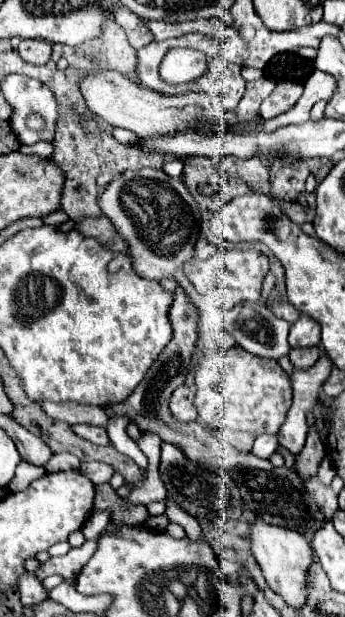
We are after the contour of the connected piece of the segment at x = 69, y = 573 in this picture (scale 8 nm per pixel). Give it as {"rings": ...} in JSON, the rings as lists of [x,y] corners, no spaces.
{"rings":[[[86,541],[82,547],[78,547],[78,549],[70,549],[70,553],[66,553],[66,555],[62,555],[62,557],[50,557],[48,561],[44,561],[38,569],[36,569],[36,577],[40,579],[40,581],[44,581],[48,575],[54,575],[54,573],[58,573],[58,575],[62,575],[64,579],[74,579],[78,573],[80,573],[80,569],[82,569],[82,565],[94,555],[94,549],[96,549],[96,541]]]}

